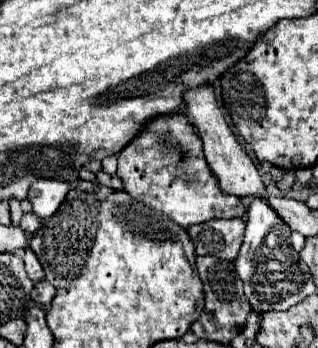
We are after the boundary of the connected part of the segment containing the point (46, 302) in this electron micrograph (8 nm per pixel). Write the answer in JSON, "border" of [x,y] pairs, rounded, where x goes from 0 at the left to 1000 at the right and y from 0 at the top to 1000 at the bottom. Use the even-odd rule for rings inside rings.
{"border":[[[132,805],[132,810],[107,816],[107,833],[101,833],[101,862],[107,862],[113,874],[126,874],[132,885],[151,885],[151,879],[157,879],[157,868],[164,868],[164,856],[170,856],[170,845],[176,845],[170,822],[164,822],[157,810]]]}

